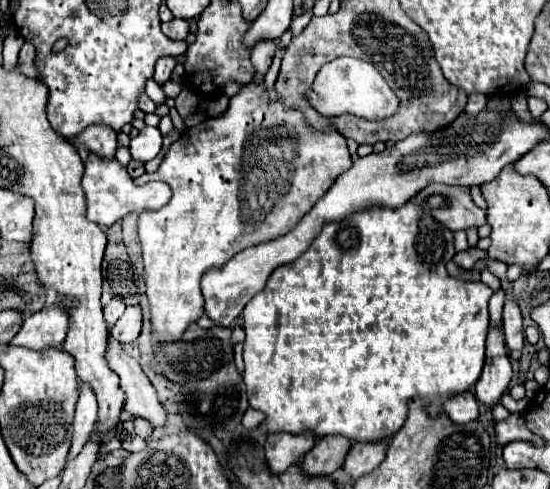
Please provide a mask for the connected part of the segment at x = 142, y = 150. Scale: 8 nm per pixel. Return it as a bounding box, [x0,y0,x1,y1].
[130,126,162,162]

